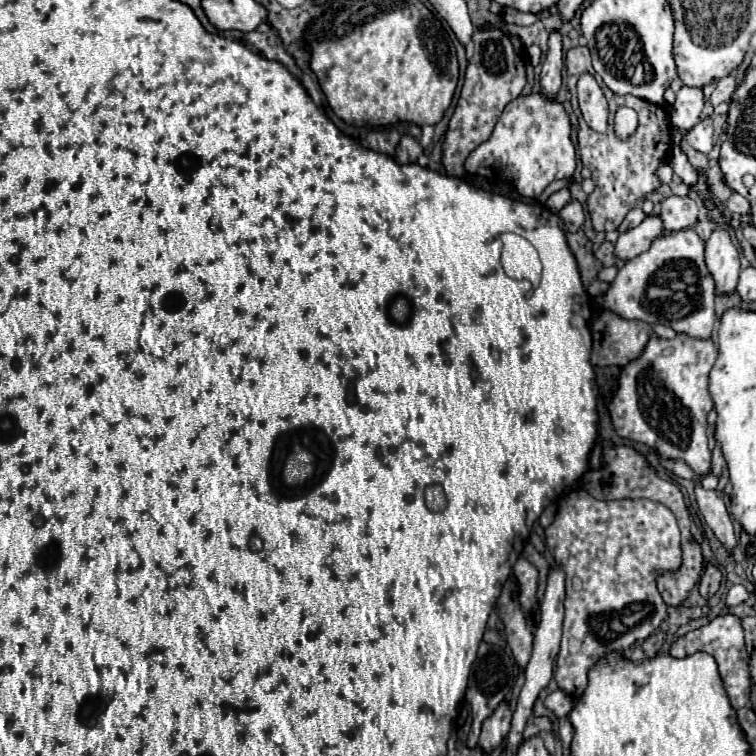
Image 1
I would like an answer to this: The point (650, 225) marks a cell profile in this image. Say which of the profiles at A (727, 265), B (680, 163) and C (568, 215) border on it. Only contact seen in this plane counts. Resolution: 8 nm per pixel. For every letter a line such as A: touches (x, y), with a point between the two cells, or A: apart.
A: apart
B: apart
C: apart

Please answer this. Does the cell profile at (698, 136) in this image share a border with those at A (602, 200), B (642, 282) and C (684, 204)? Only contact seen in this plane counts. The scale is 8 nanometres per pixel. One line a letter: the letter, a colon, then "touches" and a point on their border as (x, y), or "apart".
A: touches (672, 135)
B: apart
C: apart

